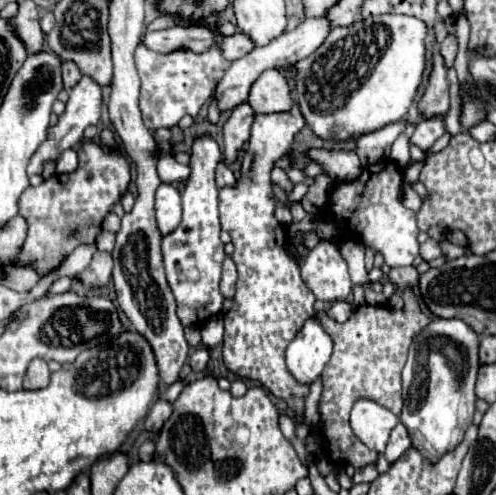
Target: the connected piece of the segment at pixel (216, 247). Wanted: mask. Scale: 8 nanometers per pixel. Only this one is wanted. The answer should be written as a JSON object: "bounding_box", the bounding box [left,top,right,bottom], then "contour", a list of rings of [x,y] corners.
{"bounding_box":[163,138,225,326],"contour":[[[197,138],[191,152],[191,180],[187,182],[183,200],[183,220],[167,236],[163,236],[163,262],[169,288],[177,300],[177,316],[183,326],[199,326],[209,316],[219,314],[223,308],[223,294],[219,292],[221,264],[225,258],[223,242],[219,238],[219,212],[217,212],[217,186],[215,166],[221,160],[221,150],[211,138]]]}

